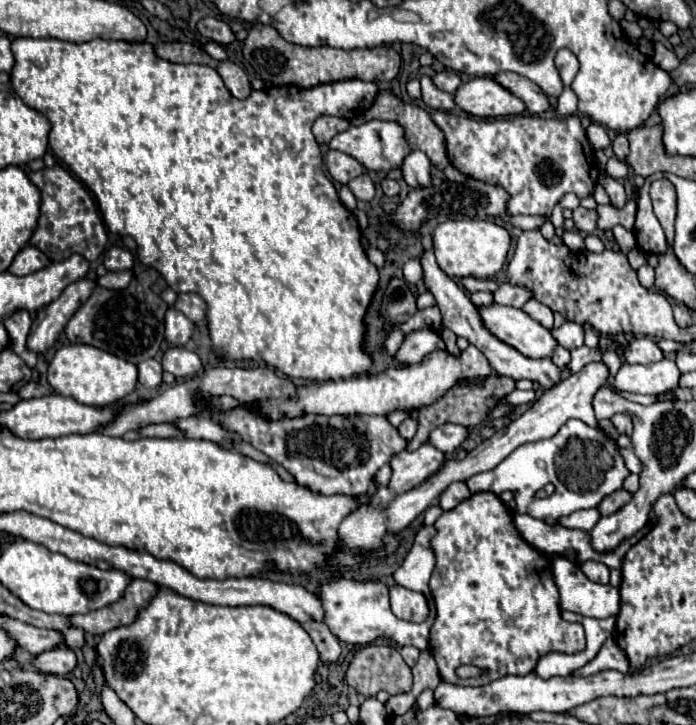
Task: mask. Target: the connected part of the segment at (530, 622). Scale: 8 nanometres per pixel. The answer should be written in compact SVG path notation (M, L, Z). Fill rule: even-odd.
M479 492L459 502L453 510L445 510L433 524L437 534L431 538L435 552L435 568L431 574L431 594L435 598L437 618L431 626L429 652L439 666L443 682L461 686L483 686L507 674L525 676L535 670L537 660L549 652L575 654L585 648L585 632L581 624L565 622L559 608L559 592L551 582L551 560L547 554L529 546L513 524L513 512L493 492ZM473 664L487 670L487 676L461 680L455 668Z

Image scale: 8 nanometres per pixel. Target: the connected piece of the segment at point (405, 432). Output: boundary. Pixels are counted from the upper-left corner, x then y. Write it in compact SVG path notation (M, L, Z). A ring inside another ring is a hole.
M411 416L407 420L403 420L403 424L399 424L399 432L407 440L411 440L415 436L415 430L417 430L417 420L411 418Z

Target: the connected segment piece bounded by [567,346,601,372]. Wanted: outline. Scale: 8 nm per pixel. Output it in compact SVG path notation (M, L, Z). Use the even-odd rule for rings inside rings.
M581 346L581 348L575 348L573 352L571 352L571 362L569 362L569 370L571 372L577 372L577 370L581 370L585 364L589 364L589 362L599 362L601 360L601 354L597 352L597 350L591 350L591 348L587 348L587 346Z

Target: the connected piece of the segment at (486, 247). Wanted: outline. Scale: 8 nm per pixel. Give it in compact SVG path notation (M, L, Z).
M447 220L433 232L433 252L439 268L451 278L491 278L505 264L509 240L509 232L491 220Z

